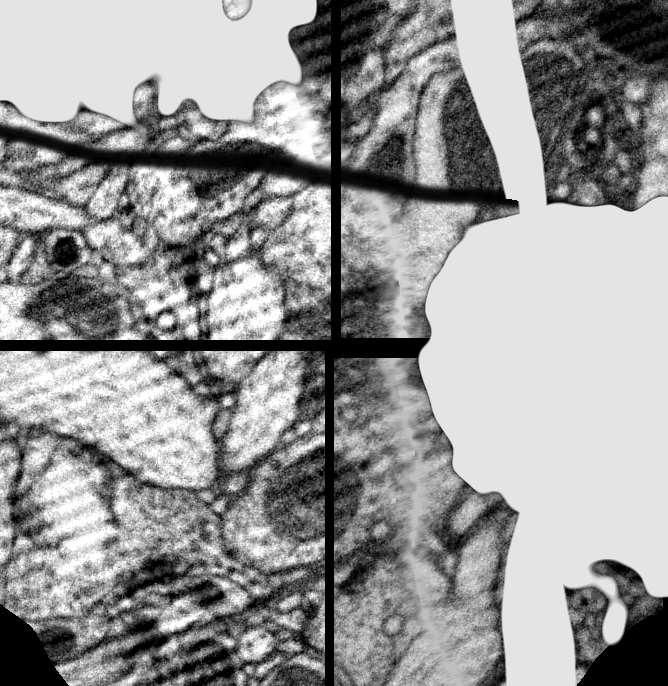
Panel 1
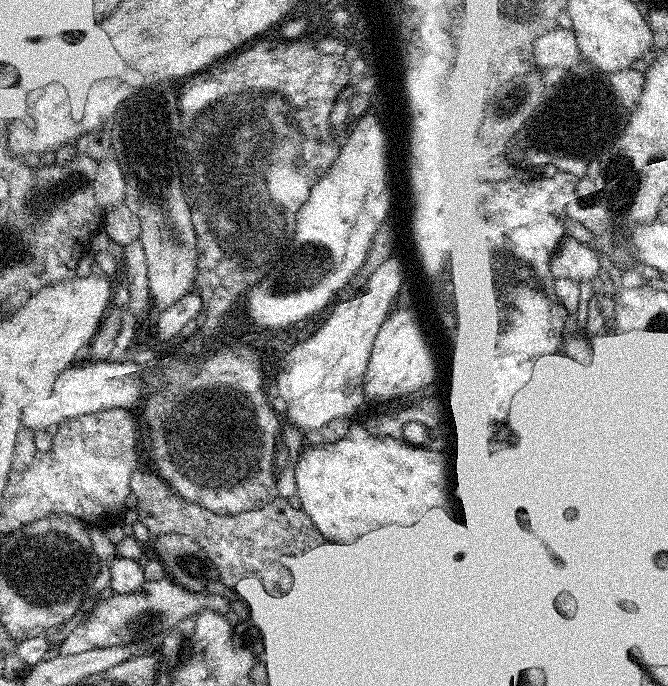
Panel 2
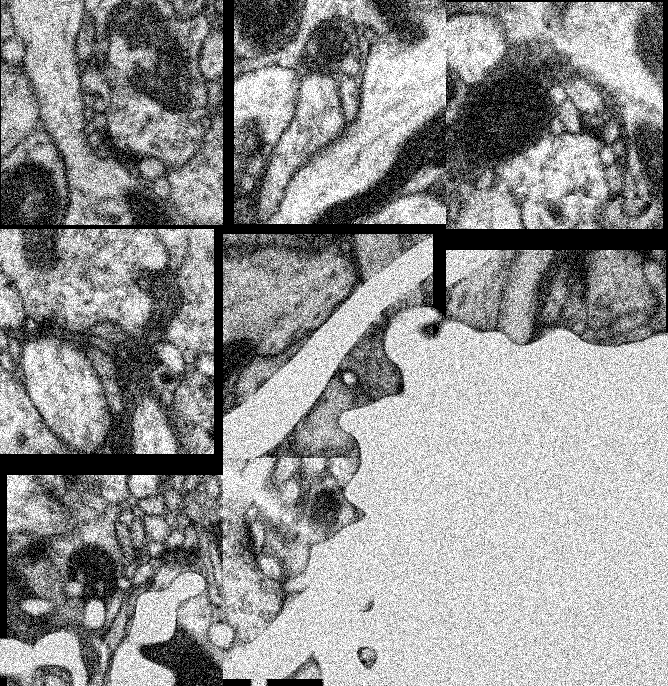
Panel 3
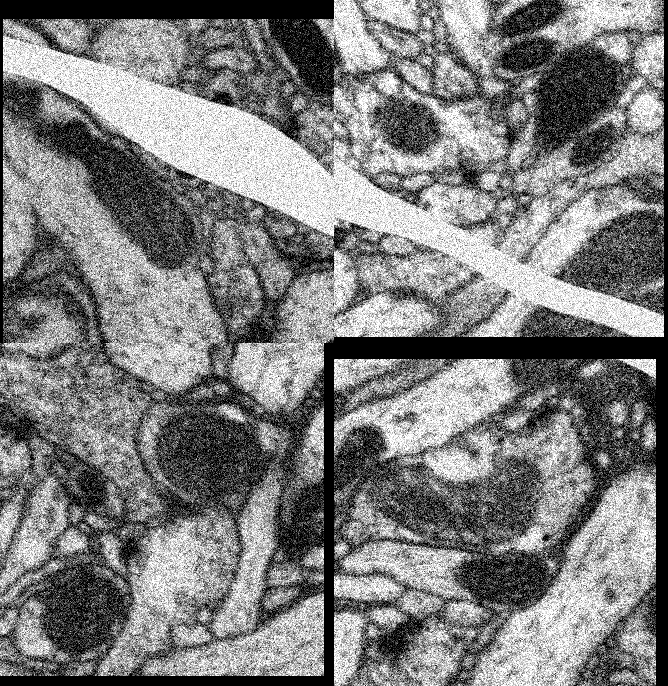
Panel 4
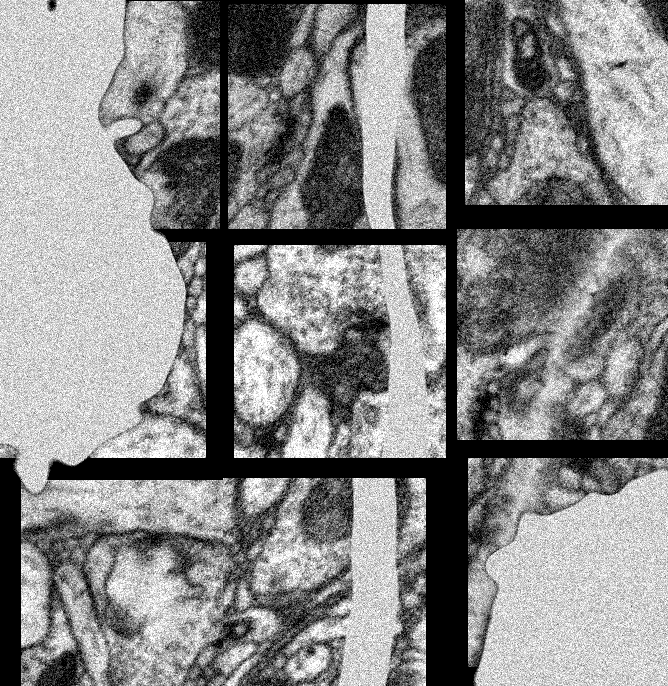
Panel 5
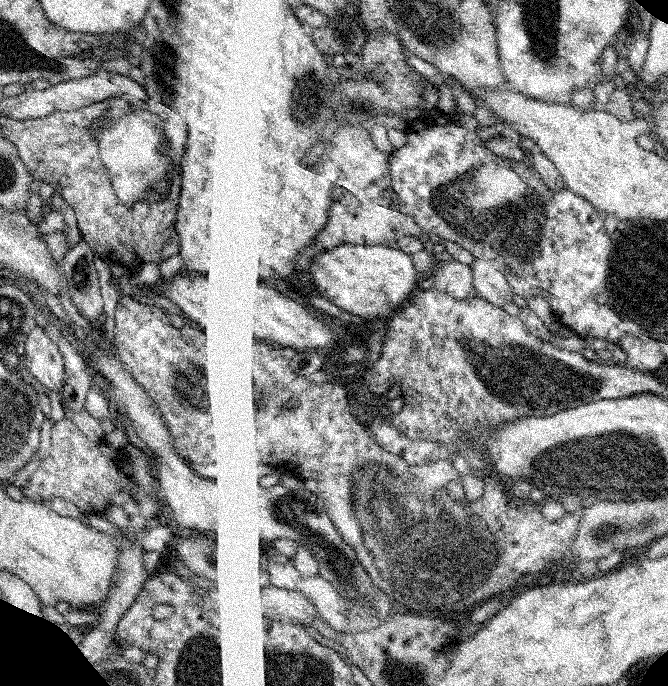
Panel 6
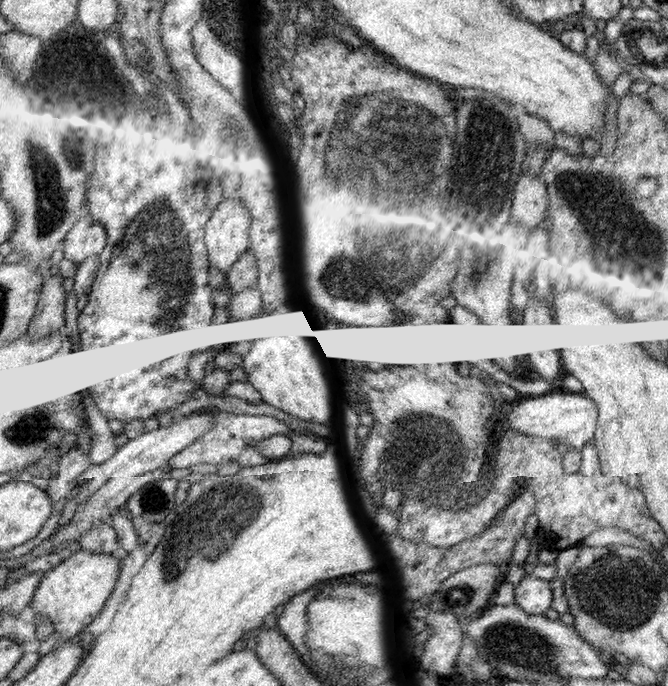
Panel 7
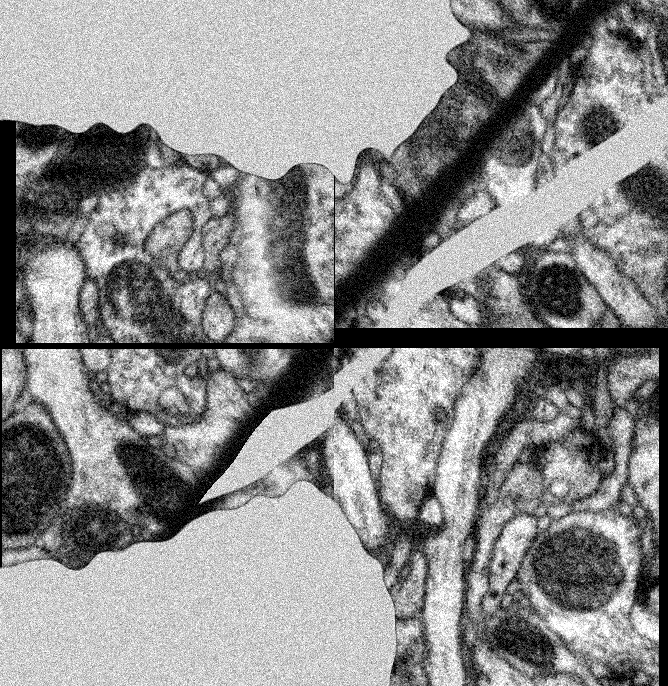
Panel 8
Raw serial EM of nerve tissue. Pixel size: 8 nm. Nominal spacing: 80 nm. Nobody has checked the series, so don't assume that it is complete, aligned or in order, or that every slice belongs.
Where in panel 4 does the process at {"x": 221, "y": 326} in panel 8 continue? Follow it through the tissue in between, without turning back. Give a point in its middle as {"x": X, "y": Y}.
{"x": 443, "y": 205}

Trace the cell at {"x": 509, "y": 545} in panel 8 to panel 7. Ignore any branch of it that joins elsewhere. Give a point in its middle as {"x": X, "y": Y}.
{"x": 534, "y": 596}

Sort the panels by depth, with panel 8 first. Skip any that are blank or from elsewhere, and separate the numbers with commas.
8, 3, 6, 5, 1, 7, 2, 4

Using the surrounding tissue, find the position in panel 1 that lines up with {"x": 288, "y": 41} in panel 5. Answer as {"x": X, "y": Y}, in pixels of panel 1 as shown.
{"x": 366, "y": 47}

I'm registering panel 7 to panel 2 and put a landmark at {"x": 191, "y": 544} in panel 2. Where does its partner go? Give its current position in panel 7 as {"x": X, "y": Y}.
{"x": 471, "y": 571}

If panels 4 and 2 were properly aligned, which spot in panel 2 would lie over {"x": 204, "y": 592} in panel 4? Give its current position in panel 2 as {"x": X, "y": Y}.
{"x": 63, "y": 441}

